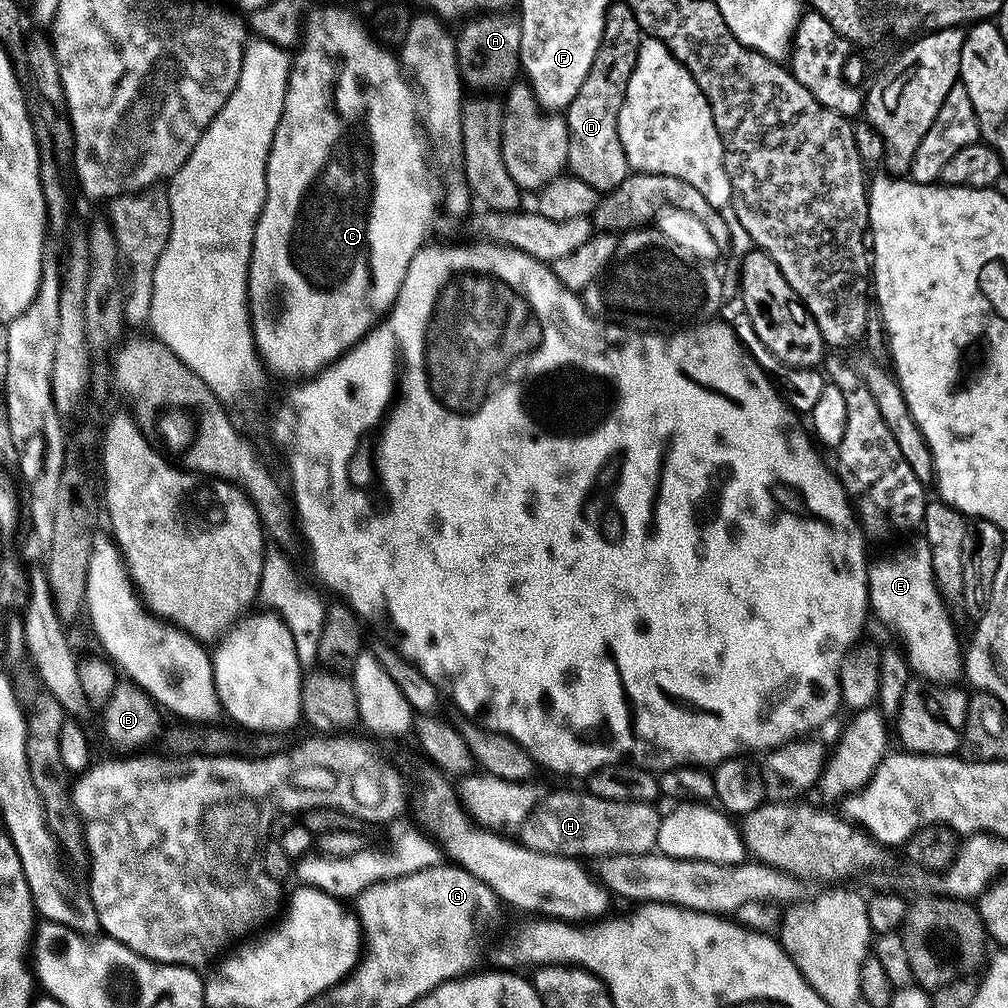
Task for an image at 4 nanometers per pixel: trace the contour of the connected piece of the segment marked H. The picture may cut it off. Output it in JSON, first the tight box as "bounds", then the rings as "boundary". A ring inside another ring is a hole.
{"bounds":[518,792,662,856],"boundary":[[[552,792],[543,797],[536,809],[518,829],[519,843],[530,850],[555,856],[617,856],[642,854],[656,848],[662,817],[656,804],[646,802],[610,802],[606,798],[580,792]]]}

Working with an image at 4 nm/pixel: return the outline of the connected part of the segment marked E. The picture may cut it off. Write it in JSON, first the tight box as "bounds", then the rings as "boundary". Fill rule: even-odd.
{"bounds":[868,538,964,685],"boundary":[[[916,538],[868,565],[868,602],[874,616],[889,624],[900,635],[899,643],[908,657],[909,669],[929,682],[951,685],[964,671],[962,640],[956,637],[952,620],[934,578],[930,546]],[[904,643],[904,644],[903,644]]]}

